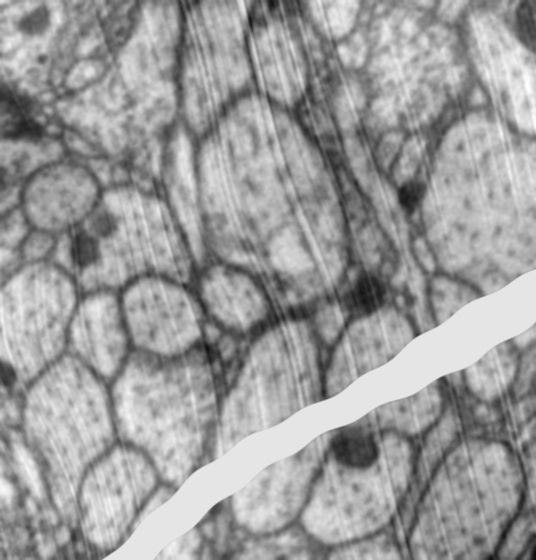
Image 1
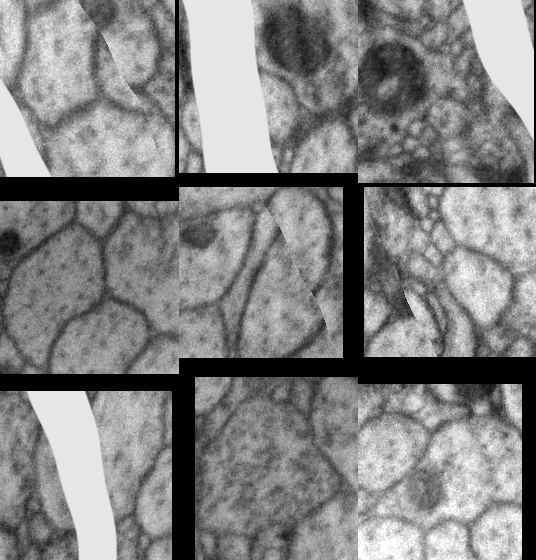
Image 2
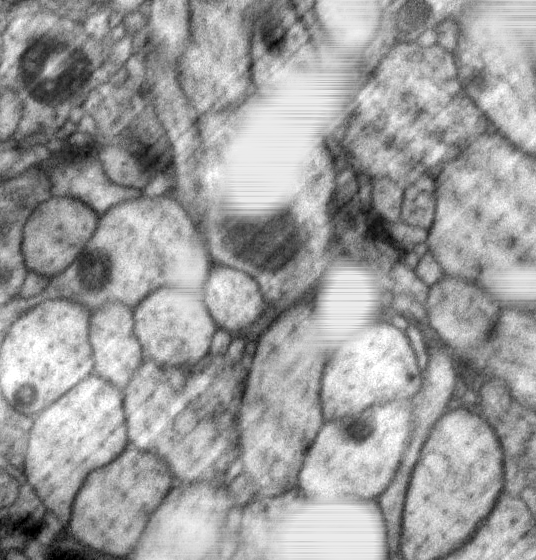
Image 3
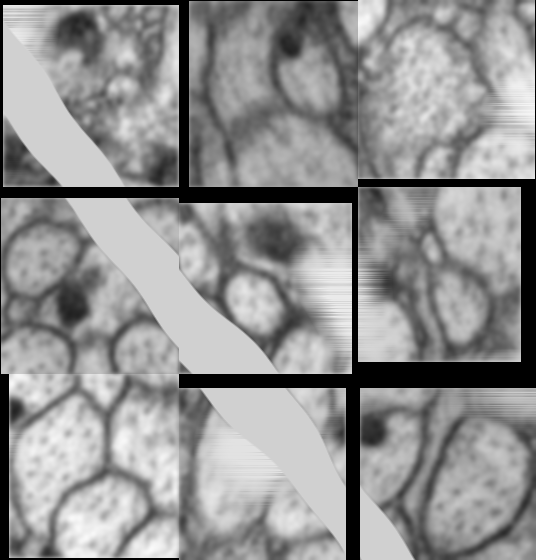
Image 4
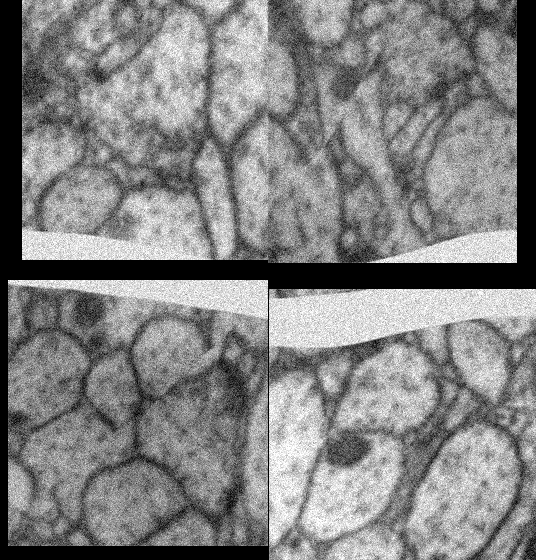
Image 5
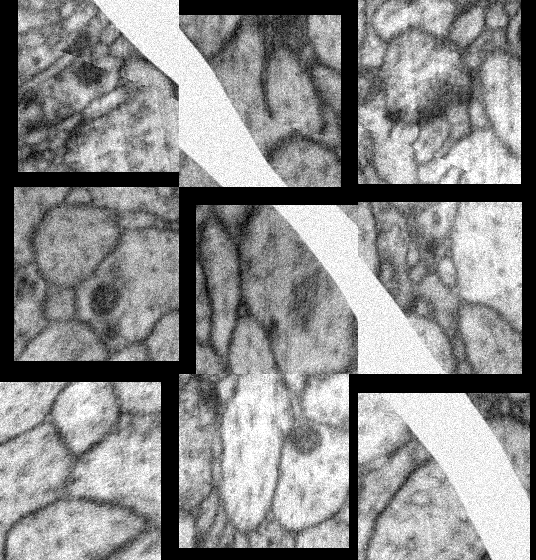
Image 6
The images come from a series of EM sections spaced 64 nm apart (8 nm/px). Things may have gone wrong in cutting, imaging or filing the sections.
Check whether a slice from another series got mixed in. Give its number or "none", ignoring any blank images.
none

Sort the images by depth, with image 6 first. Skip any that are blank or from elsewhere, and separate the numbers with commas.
6, 5, 1, 4, 2, 3

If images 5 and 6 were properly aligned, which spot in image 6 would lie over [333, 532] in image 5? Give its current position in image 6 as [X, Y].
[299, 519]

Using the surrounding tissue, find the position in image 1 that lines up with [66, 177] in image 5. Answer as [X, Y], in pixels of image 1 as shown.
[50, 171]

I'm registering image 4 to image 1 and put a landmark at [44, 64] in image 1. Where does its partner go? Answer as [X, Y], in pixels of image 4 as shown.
[88, 68]

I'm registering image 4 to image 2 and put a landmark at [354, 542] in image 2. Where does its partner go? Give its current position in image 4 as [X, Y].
[516, 164]

